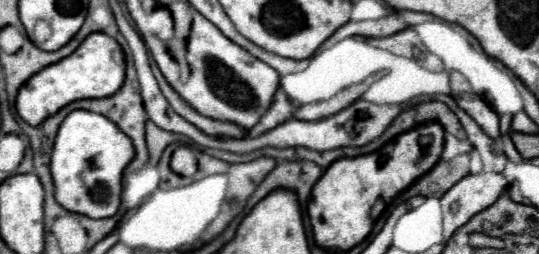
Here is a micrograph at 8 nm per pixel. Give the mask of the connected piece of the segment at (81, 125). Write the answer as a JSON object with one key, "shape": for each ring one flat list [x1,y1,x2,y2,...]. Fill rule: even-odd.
{"shape":[[74,110,70,112,56,134,52,150,52,178,56,186,56,202,68,212,88,218,110,218,120,208,122,172,136,156,132,140,106,116]]}

